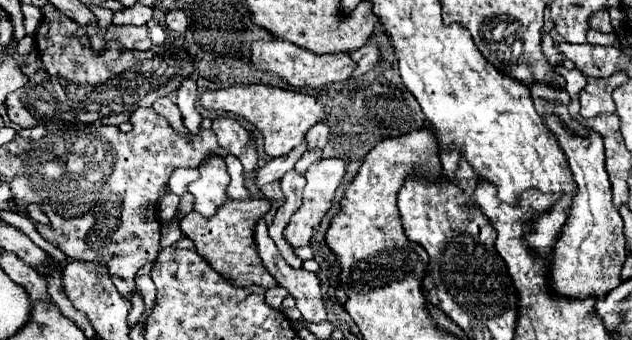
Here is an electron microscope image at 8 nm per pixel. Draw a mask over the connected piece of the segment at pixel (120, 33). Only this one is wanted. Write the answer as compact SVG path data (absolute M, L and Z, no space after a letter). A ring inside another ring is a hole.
M109 26L105 30L105 38L107 40L117 40L123 46L129 48L137 48L137 50L145 50L151 44L151 40L147 38L147 28L145 26Z

